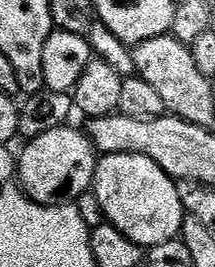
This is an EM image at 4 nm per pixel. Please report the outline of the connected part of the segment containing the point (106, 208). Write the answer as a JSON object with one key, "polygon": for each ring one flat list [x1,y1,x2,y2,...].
{"polygon":[[107,155,98,158,97,171,93,175,92,193,99,199,106,220,117,227,131,241,135,241,142,249,160,245,162,241,171,241,181,234,181,224,187,216,179,201,177,183,172,175,168,175,155,161,142,155]]}

